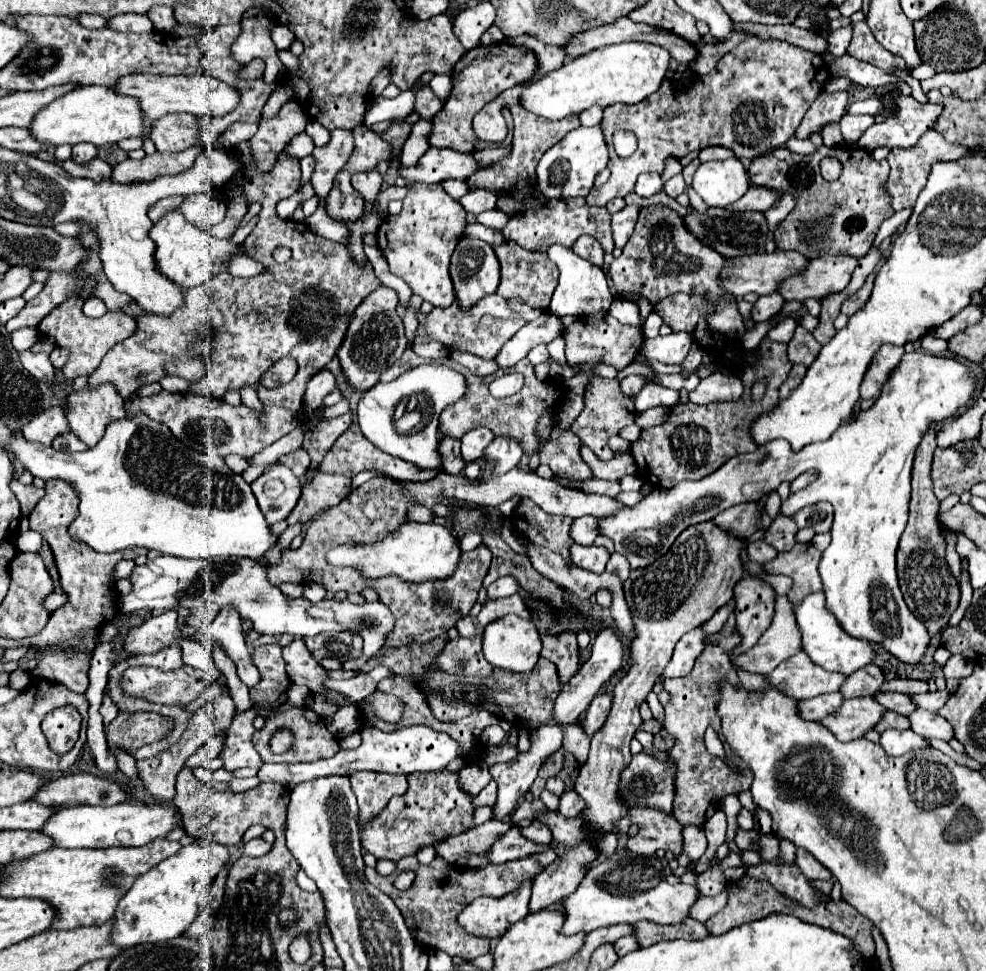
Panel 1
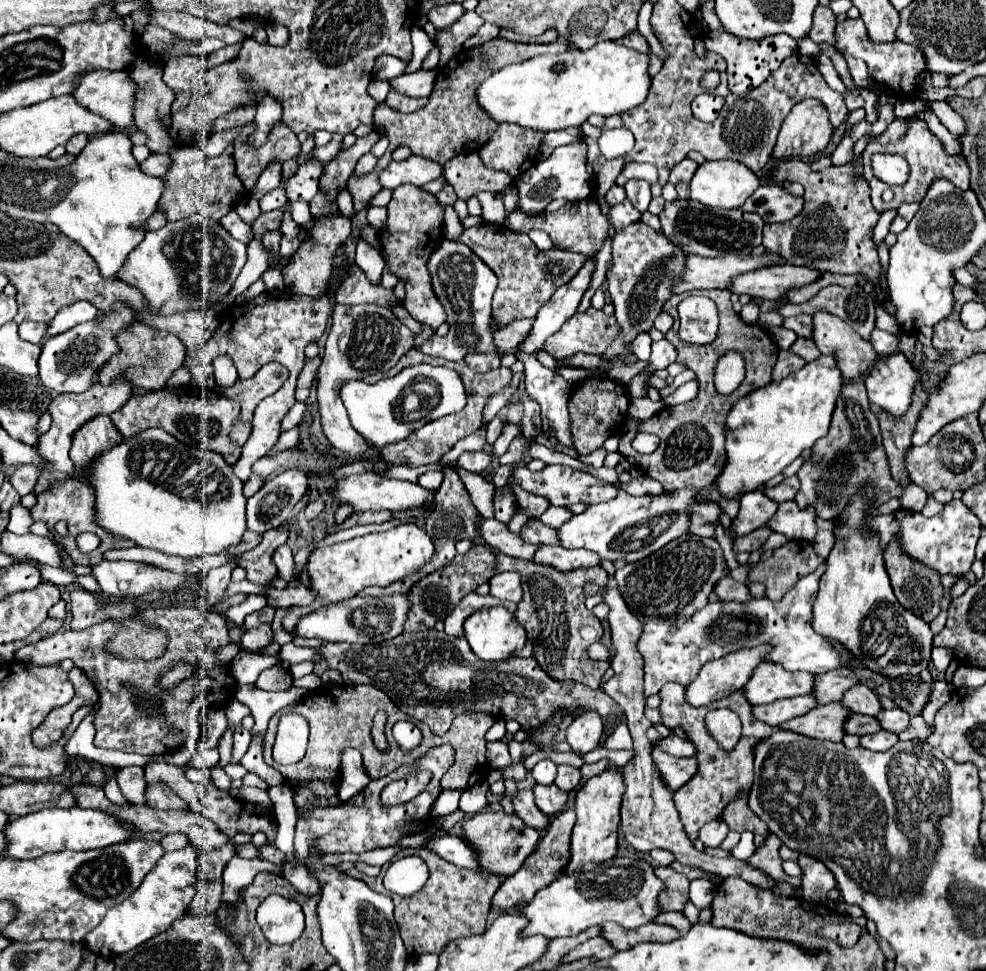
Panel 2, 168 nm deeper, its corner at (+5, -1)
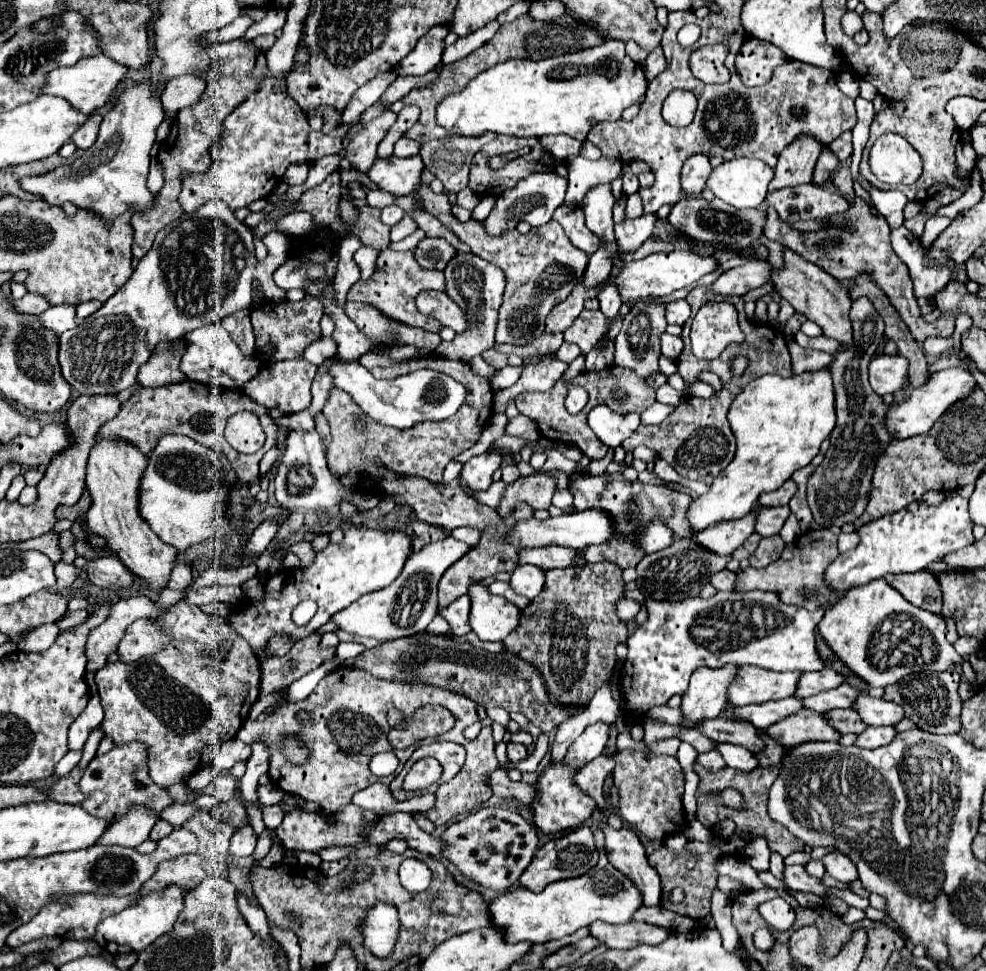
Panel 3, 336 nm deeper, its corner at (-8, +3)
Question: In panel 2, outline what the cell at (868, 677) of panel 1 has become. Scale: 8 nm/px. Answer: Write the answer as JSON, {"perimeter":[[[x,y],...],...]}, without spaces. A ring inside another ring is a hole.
{"perimeter":[[[835,668],[833,672],[819,674],[813,684],[813,696],[817,704],[839,702],[841,692],[849,690],[851,684],[857,684],[857,676],[849,668]]]}

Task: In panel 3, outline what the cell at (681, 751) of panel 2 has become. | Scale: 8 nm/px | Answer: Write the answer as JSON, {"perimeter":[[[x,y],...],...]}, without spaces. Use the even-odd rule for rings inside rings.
{"perimeter":[[[718,744],[716,750],[722,754],[722,758],[726,760],[726,764],[730,768],[738,768],[738,770],[748,772],[748,770],[754,770],[758,766],[756,758],[746,748],[740,748],[740,746],[734,746],[734,744]]]}

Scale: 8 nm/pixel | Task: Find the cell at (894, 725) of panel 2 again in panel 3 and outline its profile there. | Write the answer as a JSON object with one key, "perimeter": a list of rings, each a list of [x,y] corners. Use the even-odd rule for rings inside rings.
{"perimeter":[[[868,694],[858,698],[856,710],[868,726],[896,726],[904,718],[900,704],[894,704],[888,700],[878,700]]]}

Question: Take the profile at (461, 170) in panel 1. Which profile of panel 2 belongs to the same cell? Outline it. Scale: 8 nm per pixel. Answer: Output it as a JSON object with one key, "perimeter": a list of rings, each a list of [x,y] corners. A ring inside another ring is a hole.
{"perimeter":[[[409,156],[407,160],[401,162],[391,162],[385,170],[379,172],[379,184],[381,188],[395,190],[397,186],[403,184],[413,184],[413,186],[423,186],[431,180],[441,178],[443,166],[433,164],[433,160],[425,160],[421,156]]]}

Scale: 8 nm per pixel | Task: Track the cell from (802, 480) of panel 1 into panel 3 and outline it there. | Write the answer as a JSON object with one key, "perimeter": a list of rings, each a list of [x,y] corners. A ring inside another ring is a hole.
{"perimeter":[[[788,480],[786,484],[782,484],[782,488],[762,494],[758,498],[758,502],[762,506],[786,506],[796,492],[798,492],[798,484],[794,484],[794,480]]]}

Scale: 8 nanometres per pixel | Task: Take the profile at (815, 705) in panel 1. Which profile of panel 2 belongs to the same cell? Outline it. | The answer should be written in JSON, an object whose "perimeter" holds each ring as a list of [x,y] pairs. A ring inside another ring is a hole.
{"perimeter":[[[811,694],[795,696],[795,698],[777,700],[777,702],[771,702],[771,704],[753,706],[753,718],[767,722],[769,726],[779,726],[785,720],[791,720],[795,716],[809,712],[811,708],[815,708],[815,700],[813,700]]]}

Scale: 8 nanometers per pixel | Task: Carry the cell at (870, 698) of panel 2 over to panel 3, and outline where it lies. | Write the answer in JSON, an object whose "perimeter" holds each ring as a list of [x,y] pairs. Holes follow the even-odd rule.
{"perimeter":[[[840,684],[834,690],[804,698],[804,708],[812,708],[816,712],[828,712],[834,708],[854,708],[854,700],[858,700],[860,694],[862,692],[858,688],[850,684]]]}

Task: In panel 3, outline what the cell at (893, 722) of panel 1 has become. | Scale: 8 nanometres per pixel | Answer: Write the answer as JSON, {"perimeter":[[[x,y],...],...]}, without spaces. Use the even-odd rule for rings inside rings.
{"perimeter":[[[830,710],[826,712],[826,718],[830,720],[830,726],[842,734],[848,734],[848,732],[862,734],[868,728],[866,724],[862,724],[862,718],[854,710]]]}

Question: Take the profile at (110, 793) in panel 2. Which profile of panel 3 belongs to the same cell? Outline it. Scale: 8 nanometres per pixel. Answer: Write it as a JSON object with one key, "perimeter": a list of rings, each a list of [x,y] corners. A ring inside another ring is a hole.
{"perimeter":[[[134,804],[108,832],[100,838],[98,844],[120,844],[120,846],[140,846],[148,840],[150,830],[158,822],[158,816],[152,814],[144,804]]]}

